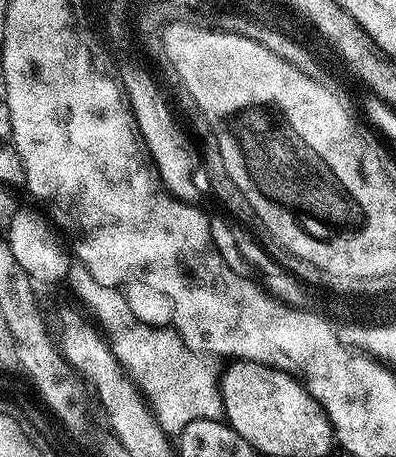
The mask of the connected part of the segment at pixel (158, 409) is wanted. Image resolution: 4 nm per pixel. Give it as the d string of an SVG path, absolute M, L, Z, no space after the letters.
M77 264L71 270L71 281L81 303L89 309L87 312L102 330L112 354L120 360L120 366L144 394L144 400L165 433L178 435L198 419L216 419L221 416L218 373L212 370L213 362L205 354L188 349L184 340L171 327L144 324L134 315L130 303L117 289L99 285L84 265Z

